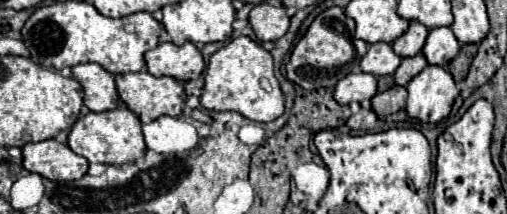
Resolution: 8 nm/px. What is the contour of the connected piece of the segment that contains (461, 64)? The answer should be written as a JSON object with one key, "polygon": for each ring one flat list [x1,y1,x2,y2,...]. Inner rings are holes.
{"polygon":[[468,43,468,45,462,45,462,49,460,49,460,53,448,63,448,69,450,69,450,73,454,75,454,79,456,81,460,81,460,79,464,79,466,77,466,73,468,73,468,67,470,67,470,63,472,63,472,59,474,59,474,55,476,55,476,45,474,43]]}

